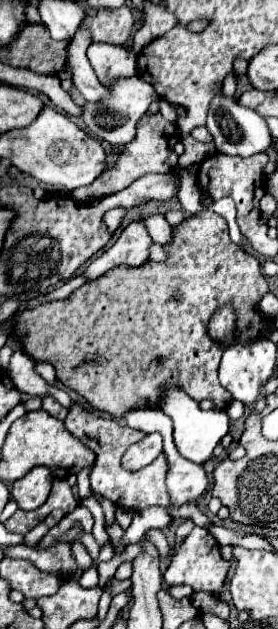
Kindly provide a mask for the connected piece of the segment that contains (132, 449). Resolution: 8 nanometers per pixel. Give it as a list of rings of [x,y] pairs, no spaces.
[[[158,432],[148,434],[144,440],[129,447],[124,453],[121,463],[126,470],[140,470],[154,462],[162,454],[162,436]]]

